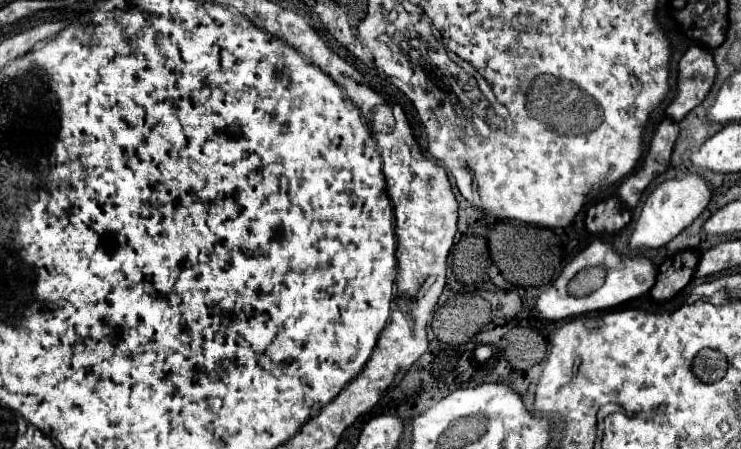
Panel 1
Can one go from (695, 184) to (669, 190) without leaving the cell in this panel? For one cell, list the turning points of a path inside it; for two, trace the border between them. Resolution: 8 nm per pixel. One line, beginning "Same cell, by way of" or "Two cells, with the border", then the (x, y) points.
Same cell, by way of (682, 188)

